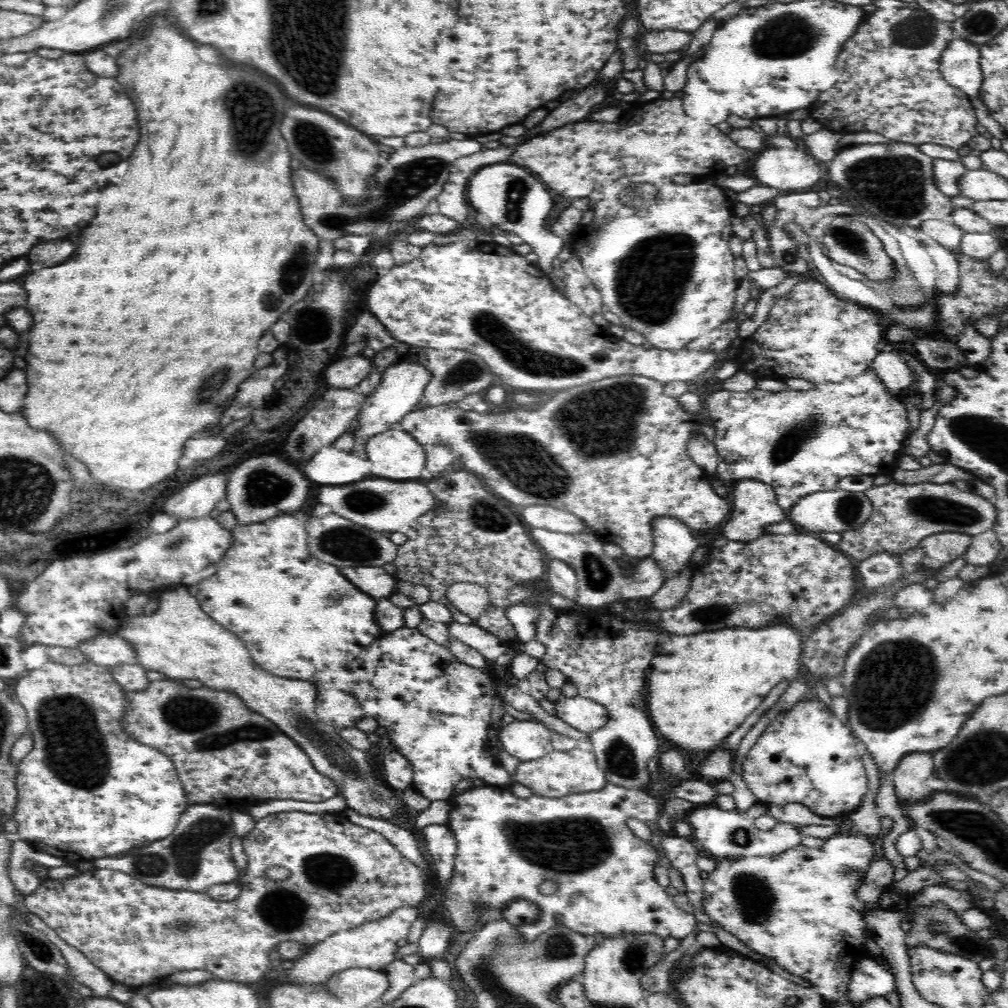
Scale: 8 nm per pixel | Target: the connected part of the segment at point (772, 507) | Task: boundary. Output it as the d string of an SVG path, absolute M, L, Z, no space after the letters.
M740 479L732 484L730 489L731 504L734 505L730 517L722 523L724 536L728 540L736 542L754 540L758 535L768 533L765 531L768 524L786 520L786 512L777 503L772 486L756 479Z

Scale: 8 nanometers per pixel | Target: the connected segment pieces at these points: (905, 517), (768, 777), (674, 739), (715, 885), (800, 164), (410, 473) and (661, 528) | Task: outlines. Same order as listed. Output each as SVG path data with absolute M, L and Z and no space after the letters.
M896 483L873 486L864 491L872 501L870 518L858 529L841 532L837 548L845 555L863 561L881 552L900 555L920 546L924 538L946 531L956 531L975 537L994 528L997 508L974 490L960 490L953 483Z
M818 698L800 701L790 710L775 717L750 748L742 764L743 779L757 800L763 804L800 803L816 815L843 817L850 814L868 793L868 776L860 759L860 747L860 742L851 729Z
M779 618L777 621L760 626L760 628L734 628L734 630L716 630L690 636L668 636L664 644L658 646L650 674L648 674L648 710L654 726L666 738L666 742L676 748L690 752L700 750L714 751L721 748L721 740L734 732L762 701L770 690L782 680L806 678L800 672L803 647L801 632L795 630L788 621Z
M798 844L798 846L793 846L774 856L753 856L740 859L724 858L716 862L716 868L712 872L708 872L708 877L704 880L704 900L702 900L702 907L712 917L712 921L716 921L726 932L734 934L748 948L772 959L782 969L796 976L800 976L800 978L809 980L811 982L809 988L814 989L822 997L824 1006L835 1006L838 1003L847 1002L846 991L848 990L850 975L854 967L868 954L866 949L866 936L870 937L871 934L867 931L866 923L863 921L863 916L866 914L866 910L868 910L867 903L860 901L855 895L856 890L864 883L865 874L859 876L857 872L845 870L845 866L834 862L834 860L830 859L830 856L827 856L819 848L809 848L805 845Z
M776 148L758 156L754 166L754 179L759 185L780 190L808 188L822 178L822 170L811 155L800 148Z
M388 429L367 441L365 452L374 474L392 480L420 478L426 464L425 446L410 433Z
M668 515L653 518L651 535L654 541L651 557L664 569L666 577L690 566L691 556L699 545L684 521Z

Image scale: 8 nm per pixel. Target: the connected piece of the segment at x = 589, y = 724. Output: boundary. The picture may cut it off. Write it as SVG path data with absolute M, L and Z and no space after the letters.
M561 695L555 703L555 709L558 718L585 733L606 726L606 722L610 720L608 709L604 705L580 696L567 698Z

